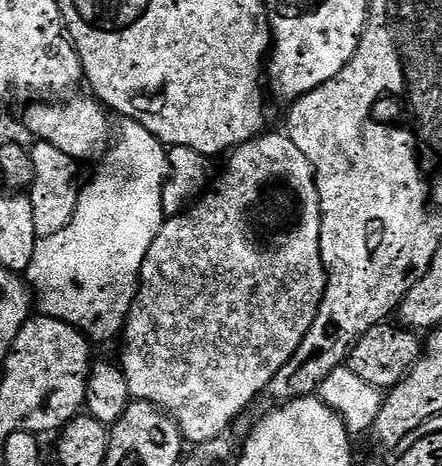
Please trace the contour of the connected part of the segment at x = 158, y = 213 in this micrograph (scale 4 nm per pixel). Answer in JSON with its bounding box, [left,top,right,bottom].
[26,120,169,342]

